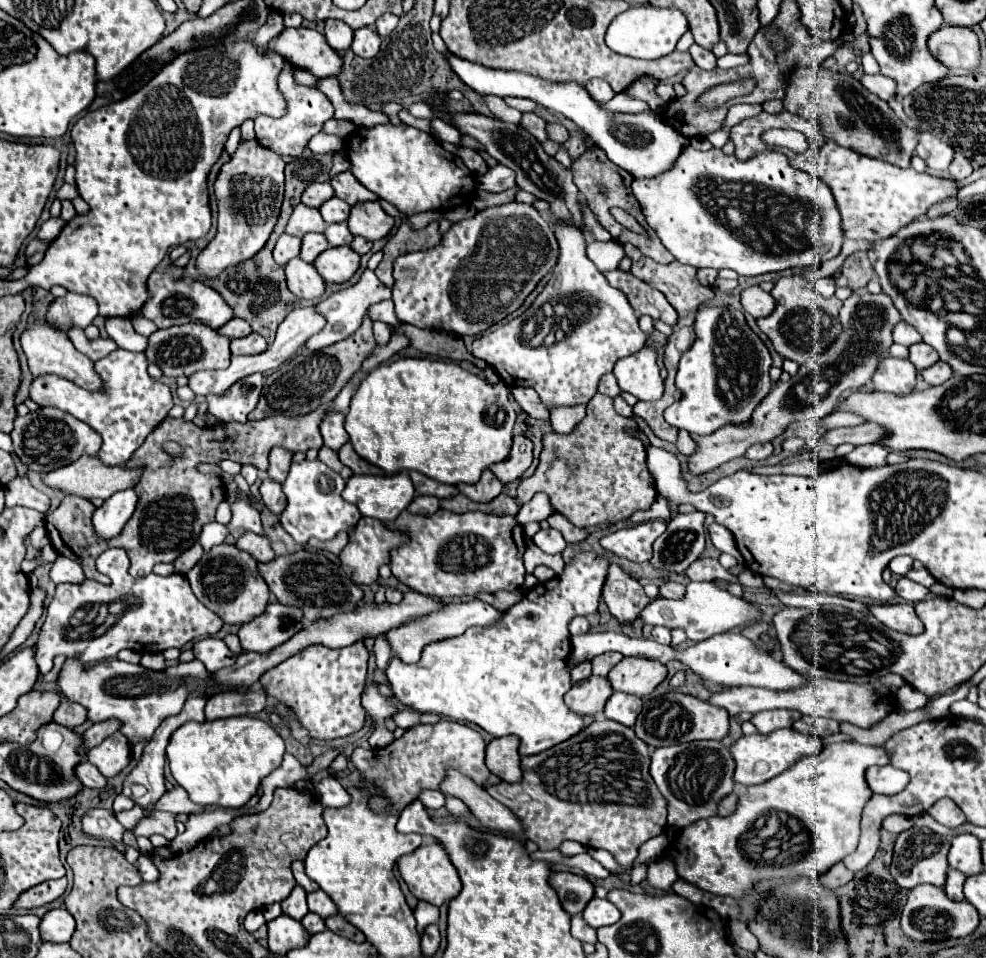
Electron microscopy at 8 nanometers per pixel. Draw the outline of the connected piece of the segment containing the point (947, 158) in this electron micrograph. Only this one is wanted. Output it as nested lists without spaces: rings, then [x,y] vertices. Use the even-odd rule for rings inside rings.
[[[922,132],[920,142],[916,146],[916,154],[928,164],[930,172],[946,172],[948,164],[952,162],[954,150],[930,132]]]

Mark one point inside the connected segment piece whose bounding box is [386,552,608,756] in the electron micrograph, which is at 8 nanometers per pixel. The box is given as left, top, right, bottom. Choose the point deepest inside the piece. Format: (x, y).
(510, 679)

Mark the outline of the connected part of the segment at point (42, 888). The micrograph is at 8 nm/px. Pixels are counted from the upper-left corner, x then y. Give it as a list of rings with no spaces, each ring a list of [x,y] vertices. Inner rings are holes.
[[[58,878],[58,880],[48,880],[42,884],[36,884],[34,888],[22,892],[18,896],[18,900],[14,902],[16,908],[38,908],[44,904],[50,904],[52,900],[60,898],[66,890],[66,878]]]

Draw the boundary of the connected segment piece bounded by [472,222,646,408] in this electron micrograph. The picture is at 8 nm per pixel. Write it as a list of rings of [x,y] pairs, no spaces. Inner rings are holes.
[[[554,222],[552,228],[560,256],[544,294],[522,316],[492,332],[484,332],[472,344],[472,356],[488,362],[504,384],[510,388],[534,388],[548,408],[586,404],[596,394],[600,376],[612,372],[616,360],[638,352],[646,342],[626,294],[612,288],[586,256],[586,234],[572,222]],[[564,296],[584,296],[586,304],[580,304],[580,308],[560,308]]]

